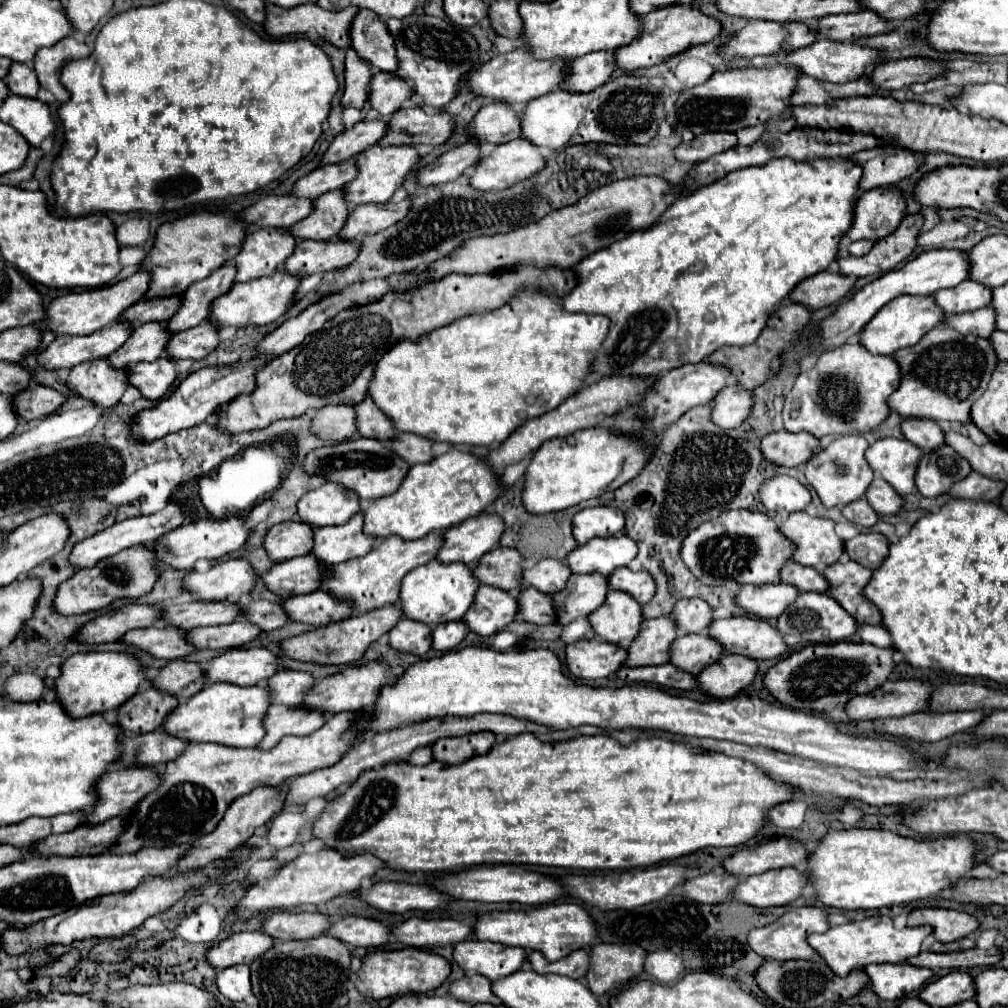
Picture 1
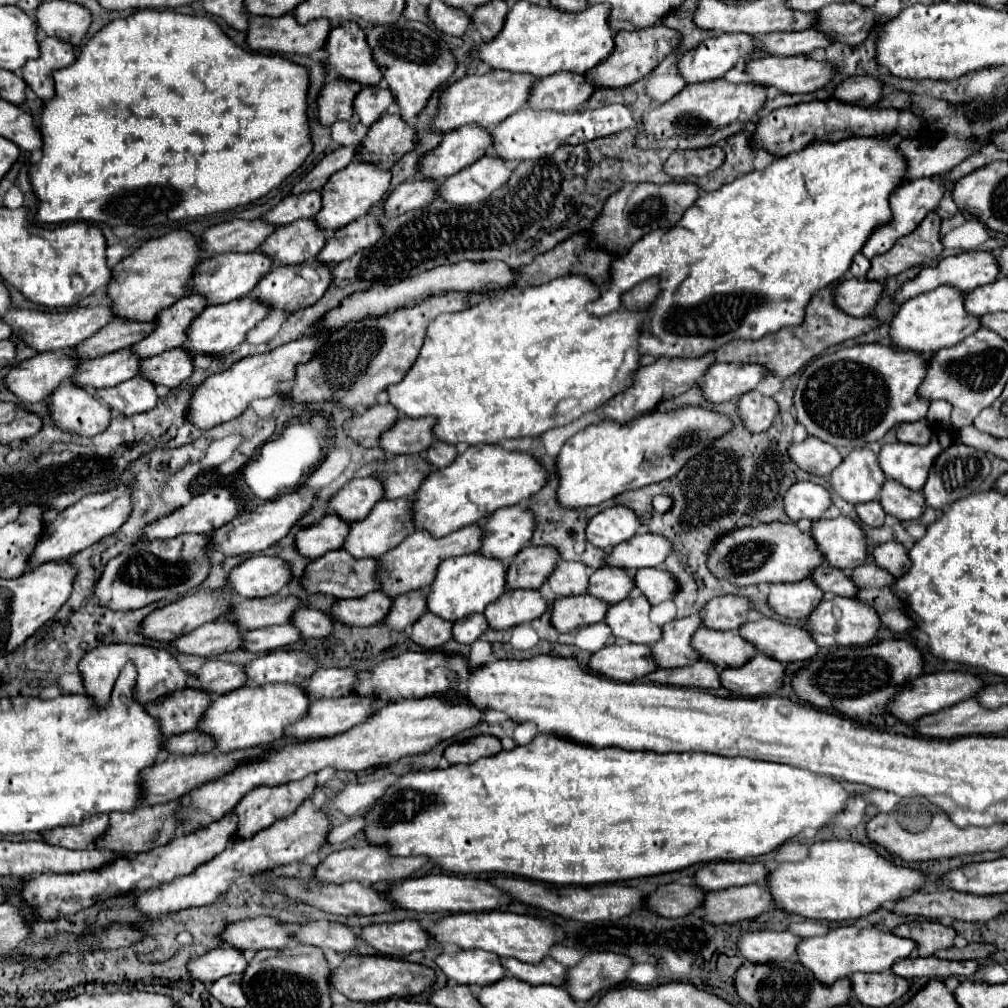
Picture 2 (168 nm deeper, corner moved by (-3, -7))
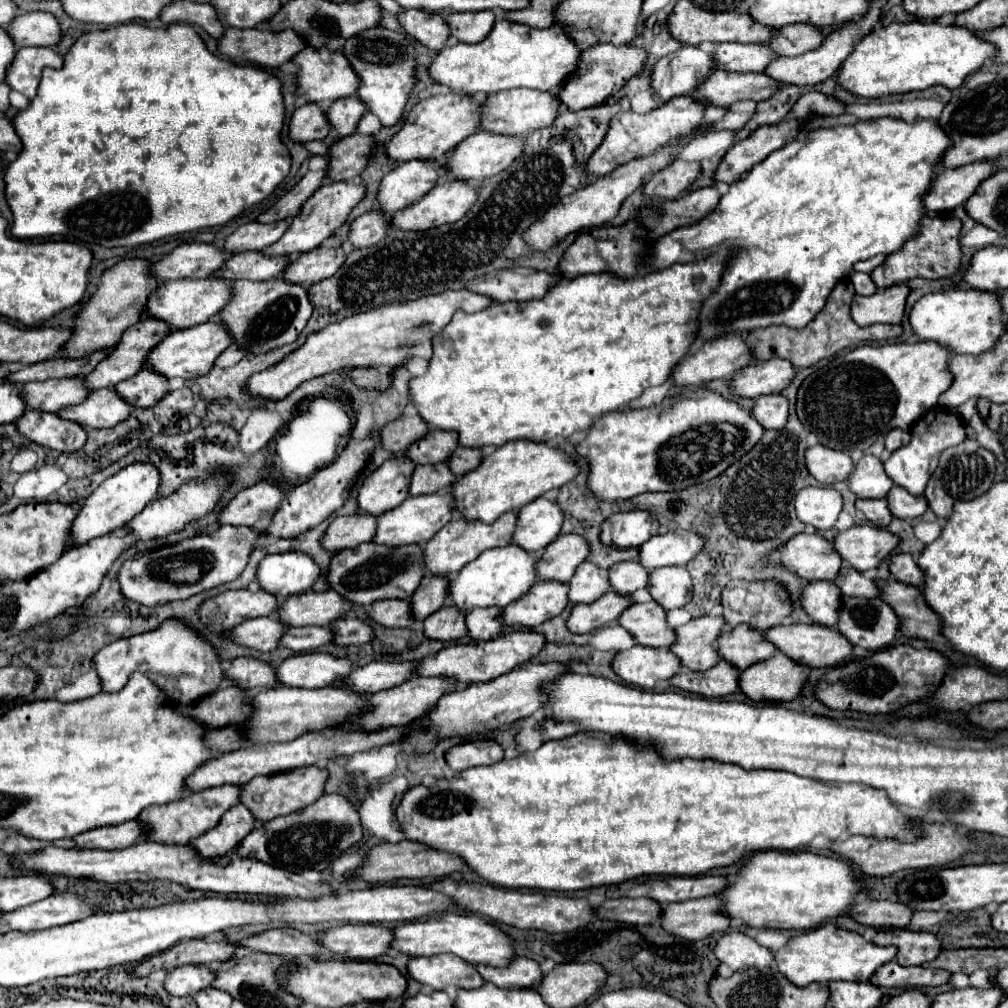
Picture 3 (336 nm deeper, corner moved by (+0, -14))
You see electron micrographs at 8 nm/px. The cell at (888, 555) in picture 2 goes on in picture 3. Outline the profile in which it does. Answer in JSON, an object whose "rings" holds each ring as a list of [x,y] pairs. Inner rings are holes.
{"rings":[[[894,554],[894,556],[890,558],[890,574],[892,574],[896,580],[900,580],[900,582],[912,584],[912,586],[918,586],[918,588],[920,588],[920,584],[924,582],[924,580],[922,580],[924,576],[922,576],[920,568],[918,568],[918,564],[912,560],[910,554]]]}

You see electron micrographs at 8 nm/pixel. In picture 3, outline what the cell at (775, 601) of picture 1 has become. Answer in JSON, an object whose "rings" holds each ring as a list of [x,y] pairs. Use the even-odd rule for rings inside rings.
{"rings":[[[812,580],[800,594],[802,610],[820,626],[836,626],[840,610],[840,590],[832,582]]]}

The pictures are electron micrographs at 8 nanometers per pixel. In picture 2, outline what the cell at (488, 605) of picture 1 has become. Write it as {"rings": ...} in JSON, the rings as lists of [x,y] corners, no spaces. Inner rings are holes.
{"rings":[[[509,589],[495,603],[487,605],[485,617],[491,629],[509,629],[529,623],[547,611],[547,601],[537,589]]]}

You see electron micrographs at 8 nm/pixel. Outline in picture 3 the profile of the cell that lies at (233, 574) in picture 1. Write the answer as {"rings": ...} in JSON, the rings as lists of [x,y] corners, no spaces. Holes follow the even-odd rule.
{"rings":[[[302,552],[266,556],[256,570],[256,582],[260,588],[280,600],[292,594],[302,594],[318,576],[320,568],[308,554]]]}

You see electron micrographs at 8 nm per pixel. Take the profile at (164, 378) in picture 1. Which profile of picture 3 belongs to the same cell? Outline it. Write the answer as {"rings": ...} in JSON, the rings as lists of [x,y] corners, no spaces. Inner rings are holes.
{"rings":[[[100,388],[94,390],[84,404],[62,408],[58,414],[84,428],[114,428],[130,416],[130,410],[132,406],[114,388]]]}

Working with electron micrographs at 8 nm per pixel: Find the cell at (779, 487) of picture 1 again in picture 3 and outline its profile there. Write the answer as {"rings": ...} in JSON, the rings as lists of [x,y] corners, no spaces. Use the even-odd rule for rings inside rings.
{"rings":[[[808,486],[796,494],[794,506],[800,522],[830,530],[842,510],[842,496],[830,486]]]}

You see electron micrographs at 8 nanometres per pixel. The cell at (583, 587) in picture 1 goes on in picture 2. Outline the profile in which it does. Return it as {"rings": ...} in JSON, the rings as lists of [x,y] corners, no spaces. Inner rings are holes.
{"rings":[[[607,565],[607,567],[601,567],[591,573],[587,593],[607,601],[609,605],[615,605],[615,603],[623,601],[625,597],[629,597],[629,593],[633,589],[635,589],[635,581],[633,581],[629,569]]]}

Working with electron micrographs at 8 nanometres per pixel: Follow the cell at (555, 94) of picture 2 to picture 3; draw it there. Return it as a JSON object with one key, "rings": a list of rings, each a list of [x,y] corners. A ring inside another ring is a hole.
{"rings":[[[512,88],[508,92],[498,92],[496,96],[488,96],[484,102],[482,112],[482,130],[498,132],[498,134],[510,134],[510,136],[528,136],[538,128],[546,128],[552,124],[560,112],[562,102],[556,100],[550,92],[536,92],[528,88]]]}

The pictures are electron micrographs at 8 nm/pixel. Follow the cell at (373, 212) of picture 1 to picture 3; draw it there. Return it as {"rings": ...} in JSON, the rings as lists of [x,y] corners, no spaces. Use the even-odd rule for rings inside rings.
{"rings":[[[342,244],[326,248],[318,246],[312,252],[300,254],[284,272],[284,280],[292,284],[316,284],[328,276],[332,276],[346,260]]]}

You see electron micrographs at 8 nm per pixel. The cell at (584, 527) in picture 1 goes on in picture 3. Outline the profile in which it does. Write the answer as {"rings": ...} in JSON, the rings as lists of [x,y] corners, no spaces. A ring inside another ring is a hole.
{"rings":[[[644,510],[618,512],[618,524],[608,518],[600,526],[600,542],[616,548],[640,548],[654,534],[658,534],[656,518]]]}

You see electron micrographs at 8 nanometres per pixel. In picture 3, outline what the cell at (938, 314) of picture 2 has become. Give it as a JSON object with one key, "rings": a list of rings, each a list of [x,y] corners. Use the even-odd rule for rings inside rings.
{"rings":[[[944,290],[922,296],[910,310],[910,326],[912,332],[920,340],[932,340],[940,346],[948,348],[952,354],[980,354],[990,350],[1000,334],[1004,332],[1006,316],[1000,312],[996,294],[986,294],[980,290]]]}

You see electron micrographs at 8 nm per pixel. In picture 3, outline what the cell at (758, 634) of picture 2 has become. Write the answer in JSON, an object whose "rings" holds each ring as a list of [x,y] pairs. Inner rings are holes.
{"rings":[[[790,624],[790,626],[774,626],[762,632],[768,642],[772,642],[782,654],[786,654],[790,660],[798,664],[806,664],[810,668],[826,668],[836,666],[844,660],[852,658],[852,644],[844,640],[844,636],[838,636],[836,630],[824,628],[818,624]]]}

